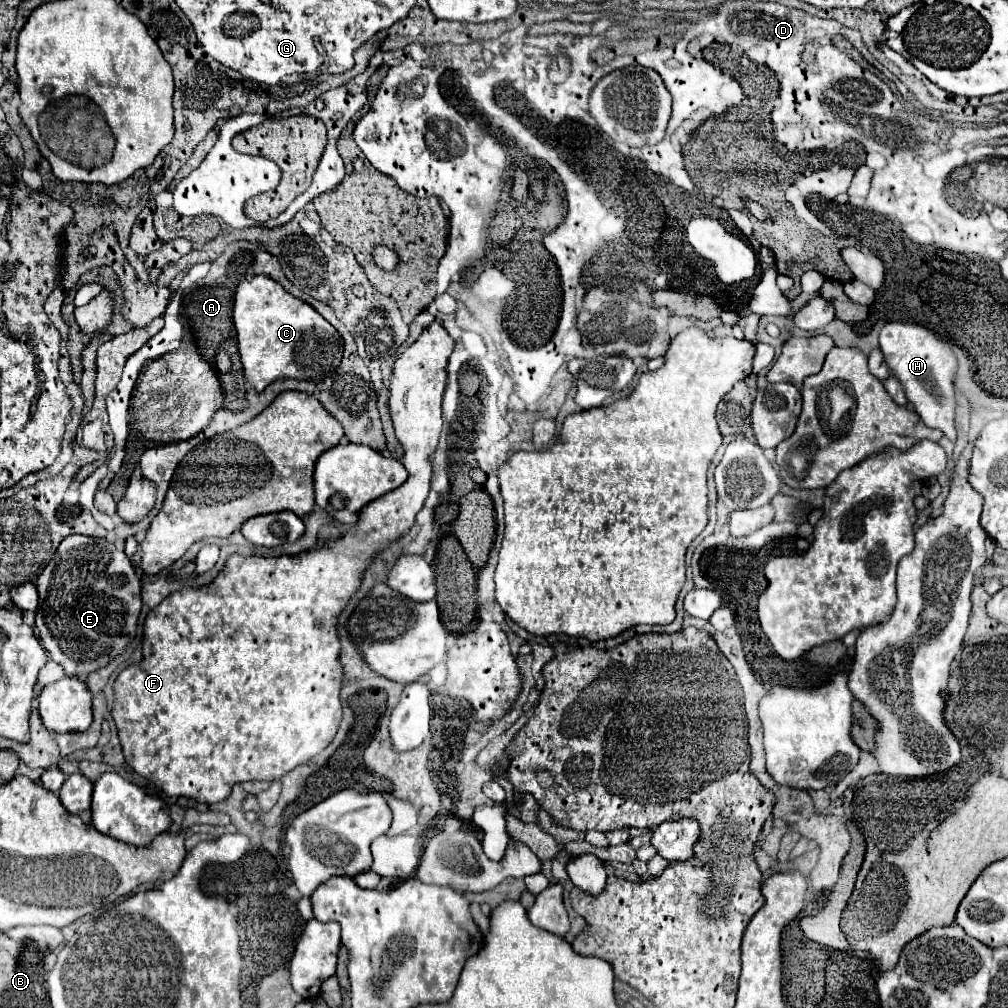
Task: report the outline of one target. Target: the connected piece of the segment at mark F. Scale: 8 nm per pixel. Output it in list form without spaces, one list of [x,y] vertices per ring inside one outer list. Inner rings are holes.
[[[432,321],[422,335],[412,343],[402,355],[392,365],[392,377],[390,377],[390,397],[388,397],[388,409],[392,415],[392,423],[396,429],[396,439],[400,441],[404,455],[402,455],[402,465],[408,469],[410,477],[406,483],[402,483],[398,489],[386,493],[382,499],[376,499],[368,503],[362,513],[360,521],[342,537],[340,541],[318,549],[310,551],[304,555],[296,557],[278,557],[278,559],[264,559],[264,557],[242,557],[242,555],[232,555],[224,569],[218,573],[214,583],[206,587],[182,587],[174,591],[170,597],[166,597],[158,607],[154,607],[144,621],[144,659],[138,665],[126,667],[114,681],[114,711],[112,717],[116,721],[118,733],[120,733],[120,743],[124,749],[126,763],[142,777],[152,781],[154,787],[162,789],[170,797],[192,797],[200,803],[218,803],[230,795],[232,785],[242,783],[242,781],[252,781],[252,779],[280,779],[284,773],[292,771],[296,765],[302,765],[310,761],[314,755],[318,755],[322,749],[328,747],[328,743],[334,739],[340,719],[342,719],[342,703],[340,703],[340,687],[342,687],[342,667],[338,665],[338,655],[340,655],[340,641],[338,641],[338,615],[346,601],[356,593],[358,583],[362,579],[362,571],[366,569],[366,563],[374,559],[384,547],[388,547],[392,541],[404,535],[406,529],[414,525],[416,513],[422,509],[424,499],[430,489],[430,477],[432,477],[432,465],[430,459],[438,447],[440,431],[442,431],[442,395],[446,389],[446,367],[448,367],[448,357],[454,351],[454,339],[446,333],[446,329],[438,323]]]

